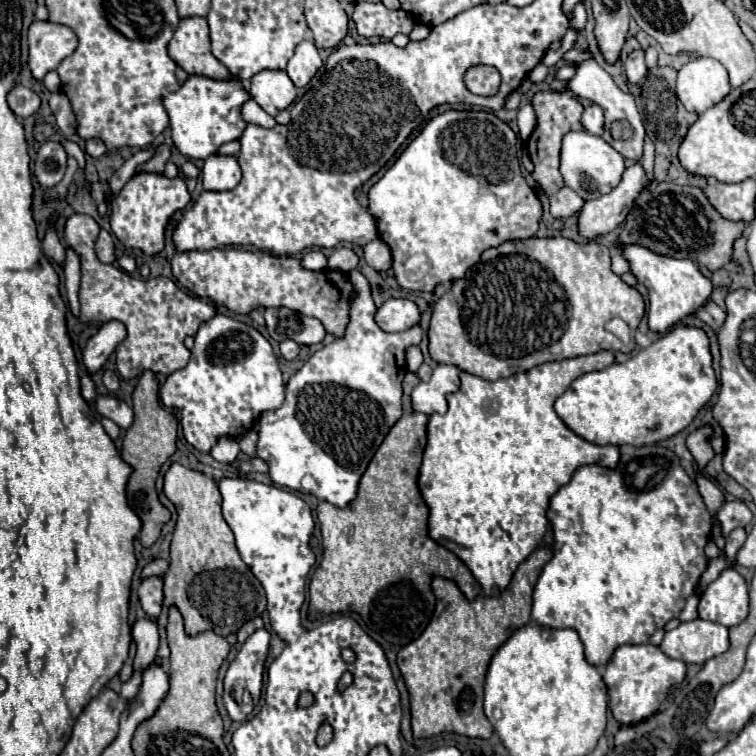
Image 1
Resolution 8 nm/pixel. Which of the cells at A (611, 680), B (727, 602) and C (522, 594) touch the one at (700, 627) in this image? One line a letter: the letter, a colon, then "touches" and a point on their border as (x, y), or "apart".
A: touches (672, 657)
B: touches (714, 621)
C: apart

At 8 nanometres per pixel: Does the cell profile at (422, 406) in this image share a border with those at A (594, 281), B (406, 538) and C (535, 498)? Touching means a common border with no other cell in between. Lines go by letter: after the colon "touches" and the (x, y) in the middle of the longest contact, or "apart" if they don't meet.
A: touches (451, 364)
B: touches (411, 404)
C: touches (447, 396)

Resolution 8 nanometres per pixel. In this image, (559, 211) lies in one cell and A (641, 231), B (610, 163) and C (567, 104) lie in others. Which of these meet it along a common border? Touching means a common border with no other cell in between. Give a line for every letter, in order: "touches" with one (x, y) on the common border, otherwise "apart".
A: apart
B: touches (575, 192)
C: touches (557, 191)

